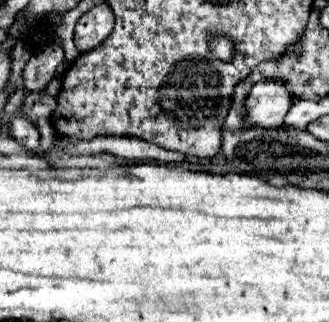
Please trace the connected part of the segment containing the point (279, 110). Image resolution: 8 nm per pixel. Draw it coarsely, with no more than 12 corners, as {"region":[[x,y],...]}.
{"region":[[278,81],[254,83],[244,125],[276,129],[292,93]]}

